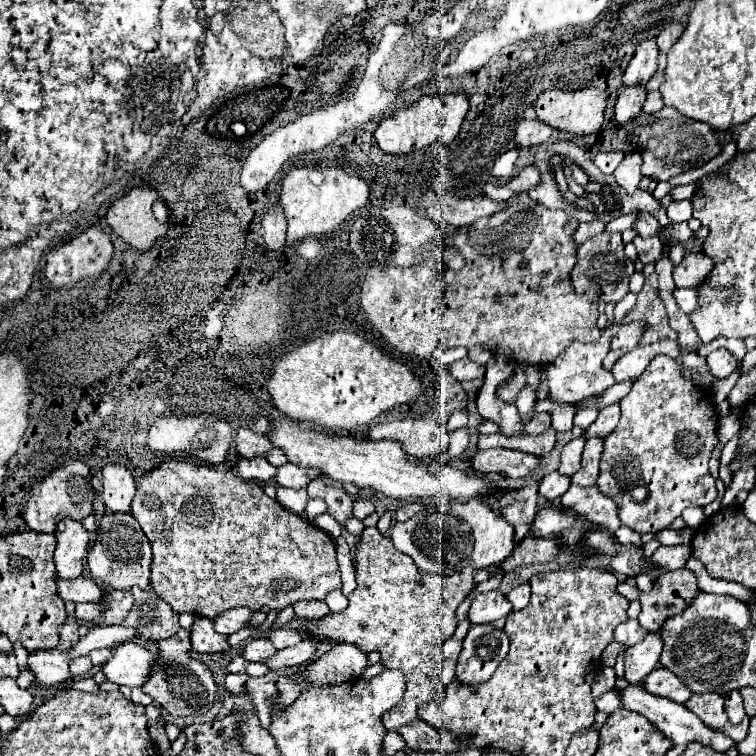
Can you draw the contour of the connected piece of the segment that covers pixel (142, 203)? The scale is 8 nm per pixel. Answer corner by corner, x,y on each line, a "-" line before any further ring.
136,186
110,204
106,222
114,234
136,250
150,250
152,244
168,230
166,222
158,222
152,214
152,202
158,194
152,188

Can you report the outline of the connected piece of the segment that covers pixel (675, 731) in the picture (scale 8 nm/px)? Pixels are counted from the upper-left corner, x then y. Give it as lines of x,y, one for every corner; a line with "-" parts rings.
628,684
624,690
618,690
618,696
622,700
624,710
632,710
638,712
642,716
646,716
660,732
664,732
676,746
682,746
686,742
702,742
706,746
712,746
716,752
726,752
730,746
736,746
736,742
732,742
730,738
726,738
722,732
716,732
712,728
706,728
702,724
702,720
698,720
698,716
694,716
694,712
690,712
684,704
678,702
670,702
666,698
660,696
652,696
648,694
640,684

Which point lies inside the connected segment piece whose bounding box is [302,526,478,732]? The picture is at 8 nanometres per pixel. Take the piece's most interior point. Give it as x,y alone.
405,614

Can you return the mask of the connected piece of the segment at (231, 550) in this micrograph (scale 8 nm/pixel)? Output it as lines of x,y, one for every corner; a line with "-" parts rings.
170,456
162,464
162,468
154,468
150,472
132,472
132,474
136,478
136,488
138,488
136,494
138,496
132,500
130,512
138,520
140,528
144,530
144,534
148,536
148,540
152,544
150,584
158,592
158,596
164,598
172,606
172,610
176,614
190,612
190,614
196,614
196,616
212,618
212,616
218,616
220,612
224,612
228,608
236,608
236,606
250,608
252,612
258,612
264,606
268,606
272,610
282,610
282,608
286,608
290,604
296,604
298,600
324,600
328,592
340,588
340,570
338,570
336,546
334,546
332,538
326,532
322,532
320,528
316,528
314,524
308,524
298,514
282,508
274,498
268,498
260,484
242,480
236,474
236,470
232,470
232,468
226,470
226,462
224,464
202,464
202,462
188,460
188,456

